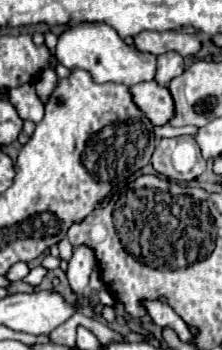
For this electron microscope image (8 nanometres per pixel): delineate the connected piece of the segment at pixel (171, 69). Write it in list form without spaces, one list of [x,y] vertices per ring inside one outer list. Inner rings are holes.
[[[164,53],[158,57],[158,71],[154,81],[158,85],[168,85],[174,77],[184,73],[184,59],[178,53]]]

